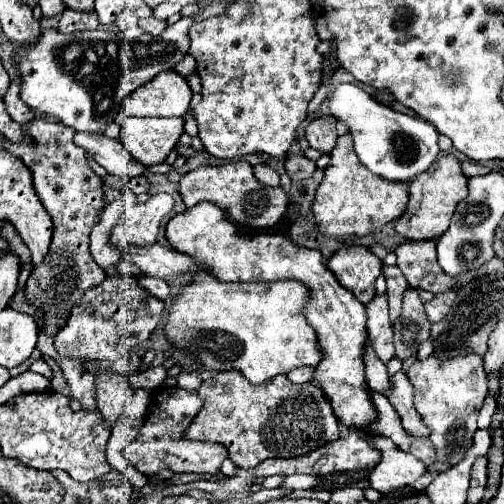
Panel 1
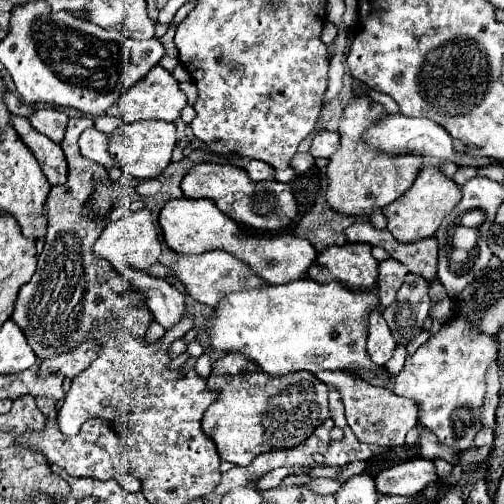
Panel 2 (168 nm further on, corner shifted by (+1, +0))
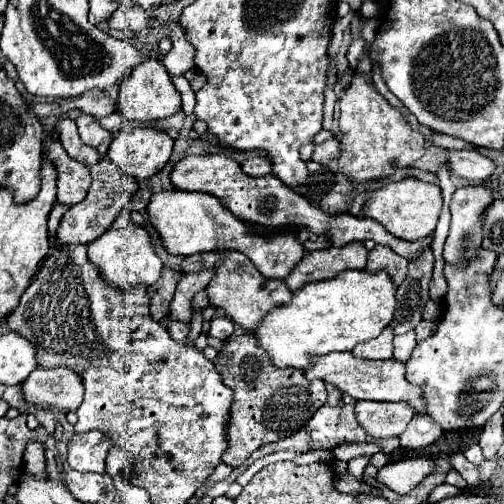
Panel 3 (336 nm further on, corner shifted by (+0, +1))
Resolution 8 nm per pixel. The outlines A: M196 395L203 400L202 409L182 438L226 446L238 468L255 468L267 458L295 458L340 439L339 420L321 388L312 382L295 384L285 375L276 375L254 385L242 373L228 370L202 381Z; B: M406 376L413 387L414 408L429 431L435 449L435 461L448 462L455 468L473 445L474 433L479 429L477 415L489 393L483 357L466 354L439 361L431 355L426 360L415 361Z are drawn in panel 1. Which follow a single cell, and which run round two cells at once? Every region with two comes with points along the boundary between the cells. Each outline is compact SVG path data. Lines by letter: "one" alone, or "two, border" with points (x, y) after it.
A: one
B: one

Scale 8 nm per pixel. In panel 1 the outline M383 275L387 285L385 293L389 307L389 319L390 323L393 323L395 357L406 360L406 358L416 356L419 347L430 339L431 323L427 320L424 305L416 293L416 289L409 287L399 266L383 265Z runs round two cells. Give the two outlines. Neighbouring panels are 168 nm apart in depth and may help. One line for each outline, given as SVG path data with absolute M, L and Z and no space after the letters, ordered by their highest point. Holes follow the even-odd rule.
M383 265L383 275L386 279L386 297L389 307L390 323L397 322L402 313L403 296L408 290L408 281L400 271L399 266Z
M409 287L403 296L401 316L393 322L395 357L406 360L416 356L419 347L430 337L431 323L427 320L424 305L416 289Z

